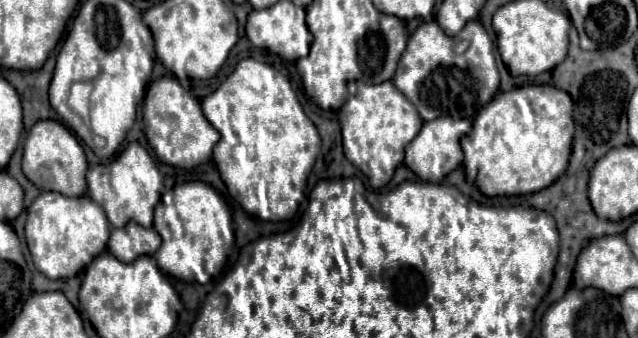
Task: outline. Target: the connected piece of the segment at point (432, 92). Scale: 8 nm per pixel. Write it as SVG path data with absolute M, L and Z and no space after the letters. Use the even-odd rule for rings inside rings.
M428 21L422 23L414 35L408 41L408 47L398 63L396 75L392 79L392 83L416 105L420 117L424 121L436 119L436 117L454 117L454 119L474 119L474 115L498 93L498 85L500 85L500 77L498 77L498 69L496 69L496 59L494 59L494 45L486 33L486 29L482 27L480 21L468 21L468 25L464 25L464 29L456 35L456 37L448 37L440 25L436 25L436 21ZM458 45L464 45L462 51L458 51Z

